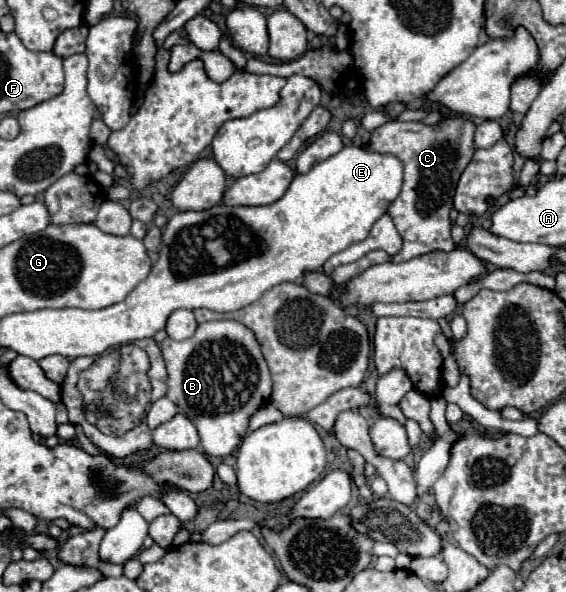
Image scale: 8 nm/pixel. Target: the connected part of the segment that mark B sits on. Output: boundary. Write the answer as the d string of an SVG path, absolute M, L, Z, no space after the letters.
M207 321L185 341L167 337L161 353L169 373L167 397L197 427L203 453L211 457L235 453L251 415L271 395L271 375L253 331L237 321Z

